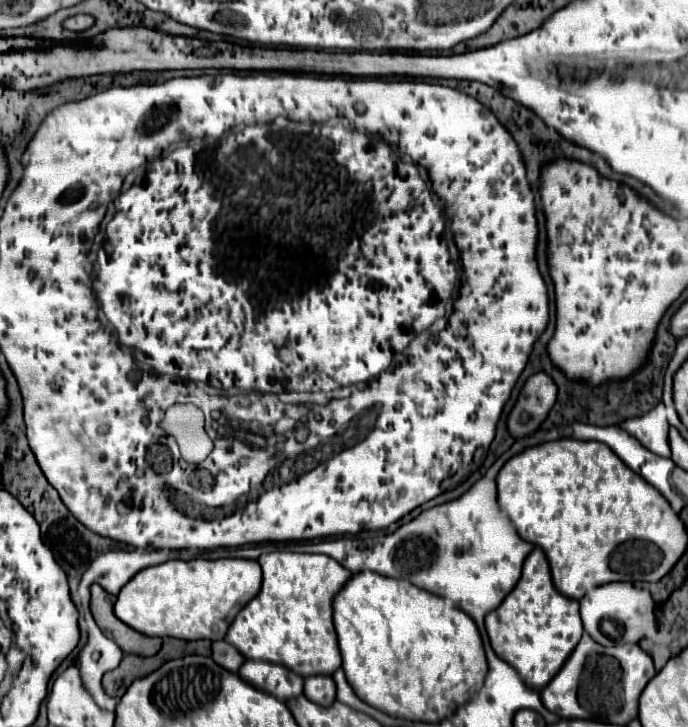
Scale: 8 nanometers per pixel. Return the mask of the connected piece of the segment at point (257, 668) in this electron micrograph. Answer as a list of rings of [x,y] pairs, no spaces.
[[[246,660],[240,666],[238,674],[248,684],[272,694],[274,698],[280,698],[282,702],[286,702],[288,698],[294,698],[296,694],[302,694],[302,682],[304,682],[302,676],[280,664]]]

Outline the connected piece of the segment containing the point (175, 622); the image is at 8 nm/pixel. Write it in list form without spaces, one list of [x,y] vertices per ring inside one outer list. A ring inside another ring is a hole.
[[[226,558],[226,560],[168,560],[140,570],[118,594],[114,614],[130,628],[146,636],[172,636],[180,640],[222,640],[236,612],[246,606],[260,590],[262,570],[256,560]]]

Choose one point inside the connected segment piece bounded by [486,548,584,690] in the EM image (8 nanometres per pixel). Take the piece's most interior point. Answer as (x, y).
(542, 627)

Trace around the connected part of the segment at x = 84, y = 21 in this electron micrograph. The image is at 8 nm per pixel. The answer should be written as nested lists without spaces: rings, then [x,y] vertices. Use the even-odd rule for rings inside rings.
[[[72,16],[72,18],[66,18],[64,20],[64,28],[66,30],[74,30],[74,32],[82,32],[86,28],[90,28],[94,24],[94,18],[92,16]]]

